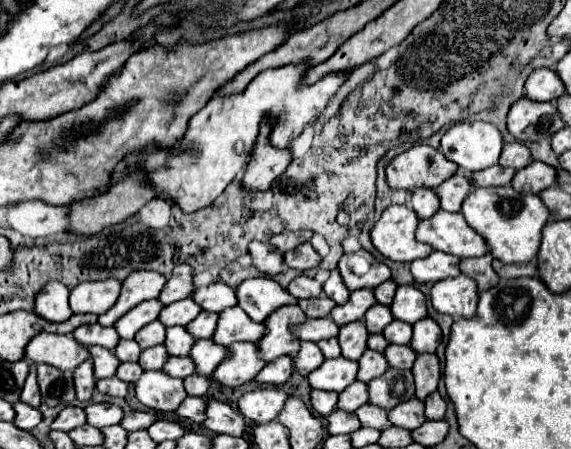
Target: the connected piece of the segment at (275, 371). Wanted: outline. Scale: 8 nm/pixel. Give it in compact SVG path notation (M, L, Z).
M281 355L275 361L267 363L267 367L261 369L261 373L257 375L257 383L271 383L271 385L283 385L291 373L293 373L293 359L289 355Z

